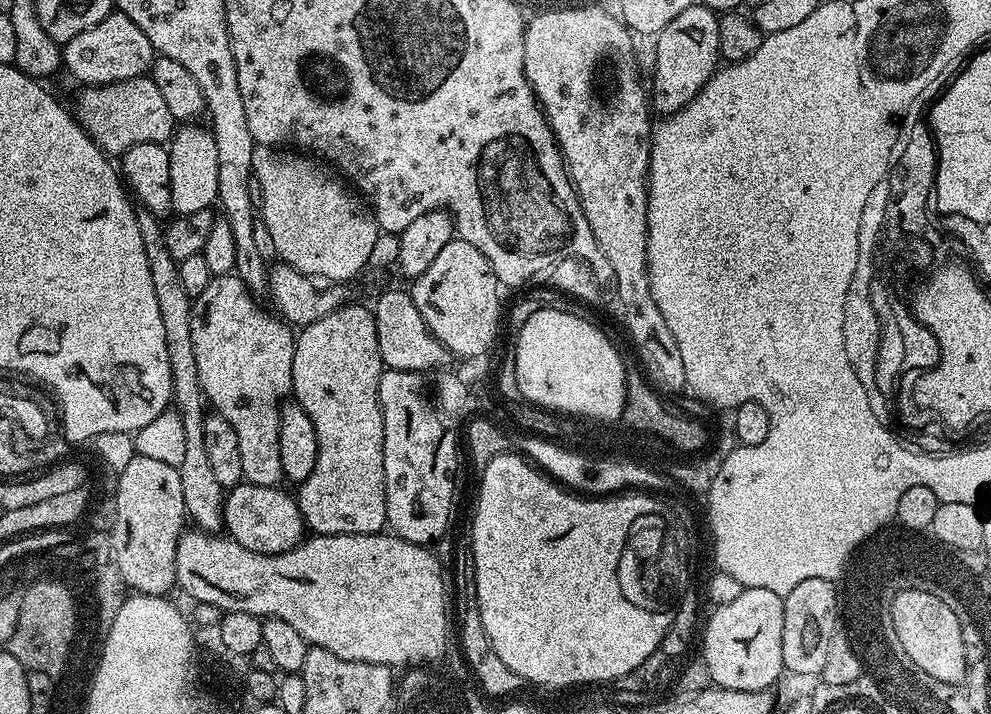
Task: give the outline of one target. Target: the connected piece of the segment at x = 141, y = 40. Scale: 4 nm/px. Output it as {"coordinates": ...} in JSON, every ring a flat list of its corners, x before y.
{"coordinates":[[113,12,98,26,90,26,90,30,82,30,74,38,63,41,62,64,76,80,81,80,81,85,113,84,114,82,126,82,130,78,138,78,145,75,151,69,154,59,154,49,150,38,126,18,126,14]]}

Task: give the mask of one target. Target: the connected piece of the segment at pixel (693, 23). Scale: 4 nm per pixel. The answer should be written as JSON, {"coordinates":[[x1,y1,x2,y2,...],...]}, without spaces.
{"coordinates":[[693,2,682,14,678,14,654,37,656,43,656,65,652,68,652,84,656,87,650,96,653,109,660,111,661,117,682,110,699,94,721,63,718,46,718,26,720,16,712,12,702,2]]}

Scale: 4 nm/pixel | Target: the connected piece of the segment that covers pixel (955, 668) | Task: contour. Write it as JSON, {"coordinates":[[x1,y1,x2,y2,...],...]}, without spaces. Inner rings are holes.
{"coordinates":[[902,589,893,600,892,621,898,639,902,642,902,649,911,653,916,663,932,672,932,678,957,681,966,676,970,659,963,655,960,645,960,634,965,630,954,611,941,598,921,589]]}

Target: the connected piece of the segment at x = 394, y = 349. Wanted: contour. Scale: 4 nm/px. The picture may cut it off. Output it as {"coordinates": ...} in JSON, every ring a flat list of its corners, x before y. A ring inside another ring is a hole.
{"coordinates":[[388,288,374,303,376,329,378,330,378,350,380,363,385,369,393,368,403,372,430,372,441,367,444,359,449,359,447,348,428,329,418,306,414,306,411,291]]}

